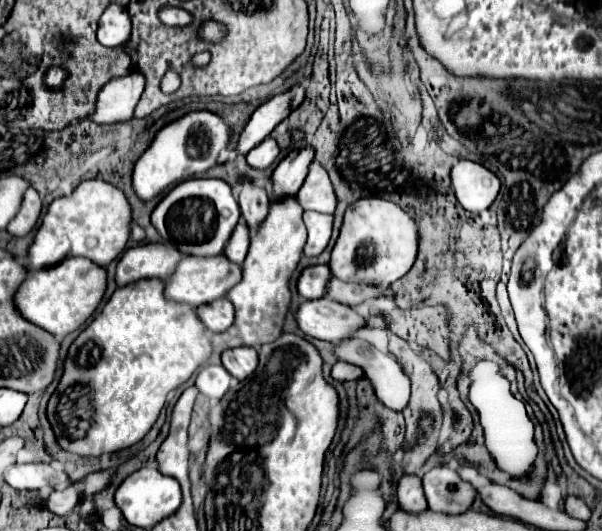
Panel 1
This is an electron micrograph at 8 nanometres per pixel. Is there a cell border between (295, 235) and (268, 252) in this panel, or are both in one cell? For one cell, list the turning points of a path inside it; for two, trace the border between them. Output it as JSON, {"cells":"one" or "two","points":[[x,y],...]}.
{"cells":"one","points":[[285,251]]}

